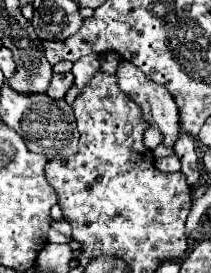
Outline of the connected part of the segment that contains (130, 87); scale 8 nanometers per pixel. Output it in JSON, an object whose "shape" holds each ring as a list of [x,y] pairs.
{"shape":[[[121,60],[117,78],[119,88],[141,106],[147,124],[163,132],[163,144],[173,146],[179,132],[179,110],[169,90],[149,80],[135,64],[129,64],[127,60]]]}

